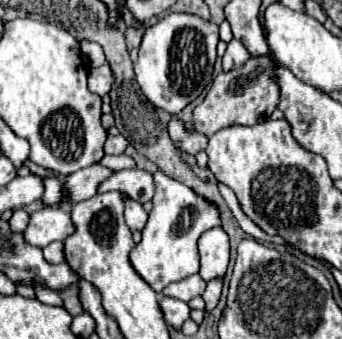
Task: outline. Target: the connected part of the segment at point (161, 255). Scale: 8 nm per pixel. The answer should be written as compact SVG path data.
M160 170L154 174L154 186L154 208L146 228L142 230L142 242L130 254L130 262L152 290L162 292L164 286L180 282L198 272L198 238L206 230L220 226L220 208Z

